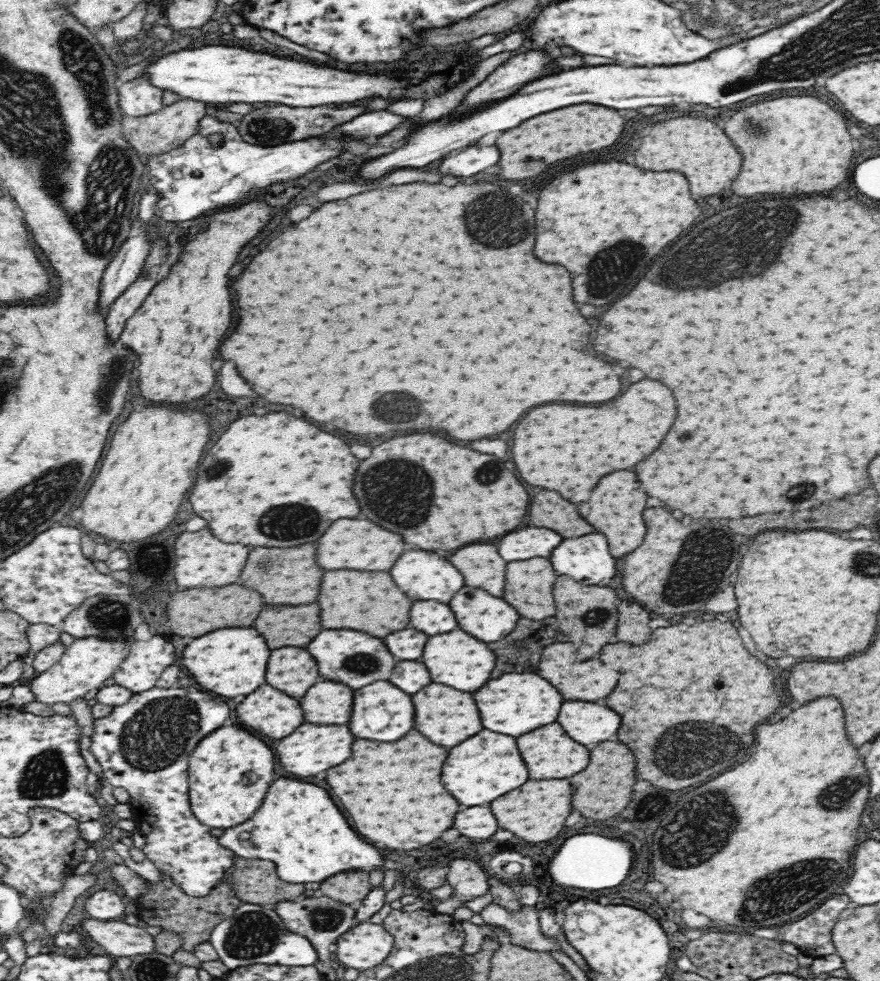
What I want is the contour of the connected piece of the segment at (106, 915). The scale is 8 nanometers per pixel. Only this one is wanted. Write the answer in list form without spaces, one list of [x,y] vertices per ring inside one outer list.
[[[101,889],[86,898],[86,911],[92,919],[111,921],[125,917],[125,902],[120,894],[110,889]]]

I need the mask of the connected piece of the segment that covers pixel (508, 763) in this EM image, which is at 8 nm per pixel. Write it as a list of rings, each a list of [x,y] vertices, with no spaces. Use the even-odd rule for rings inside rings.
[[[482,730],[470,740],[450,748],[442,768],[442,782],[446,790],[464,806],[486,806],[498,796],[522,786],[526,780],[528,768],[518,752],[516,738],[490,730]]]

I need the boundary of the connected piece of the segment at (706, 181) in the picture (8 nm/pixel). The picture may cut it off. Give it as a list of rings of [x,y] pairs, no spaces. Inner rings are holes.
[[[682,116],[664,122],[664,130],[660,130],[660,134],[642,138],[642,144],[636,152],[636,166],[654,172],[678,170],[690,180],[692,194],[714,196],[722,192],[738,176],[742,166],[742,154],[732,144],[732,140],[724,134],[724,130],[714,122],[704,118]]]

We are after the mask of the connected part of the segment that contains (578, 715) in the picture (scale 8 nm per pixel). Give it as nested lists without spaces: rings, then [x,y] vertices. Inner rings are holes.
[[[564,702],[558,716],[558,724],[568,732],[570,738],[588,746],[604,740],[616,740],[620,728],[620,716],[596,702]]]

